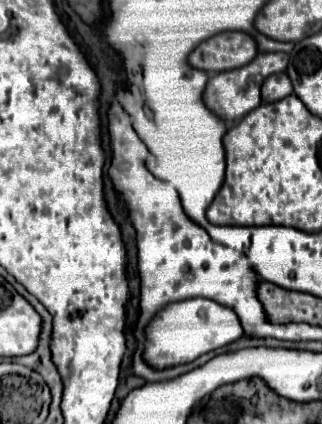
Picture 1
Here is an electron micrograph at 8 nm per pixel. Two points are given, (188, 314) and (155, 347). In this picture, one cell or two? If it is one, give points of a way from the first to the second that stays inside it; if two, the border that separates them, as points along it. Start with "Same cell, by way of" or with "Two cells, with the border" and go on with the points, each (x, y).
Same cell, by way of (177, 336)

